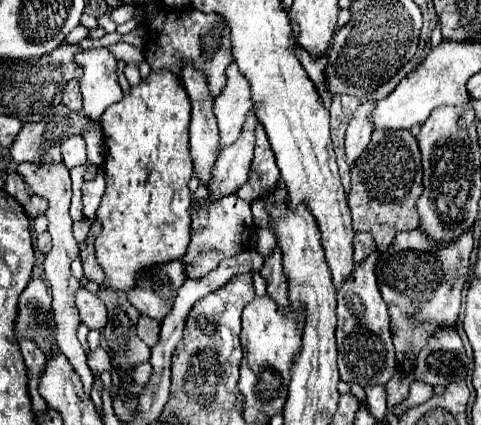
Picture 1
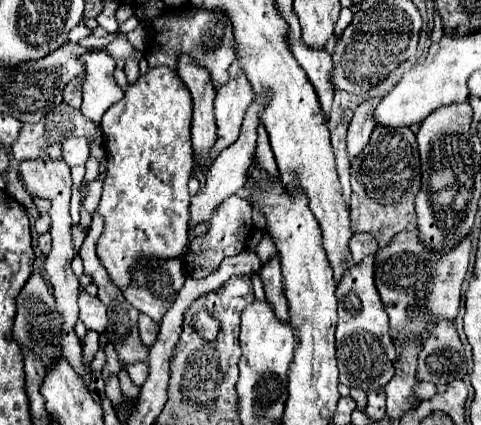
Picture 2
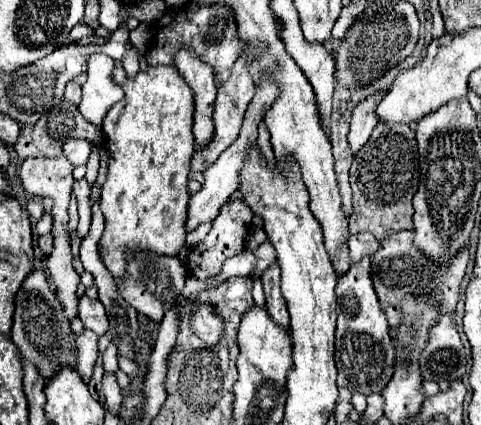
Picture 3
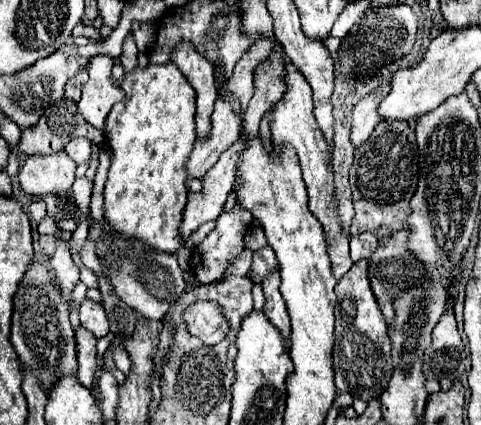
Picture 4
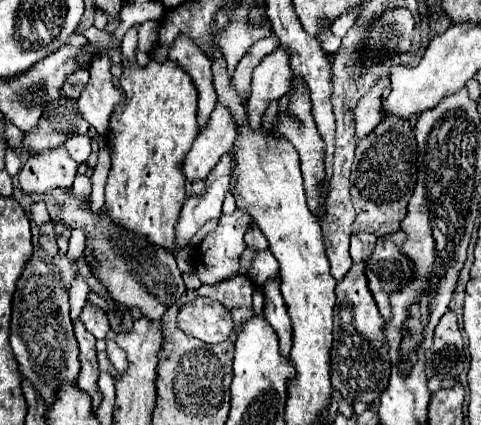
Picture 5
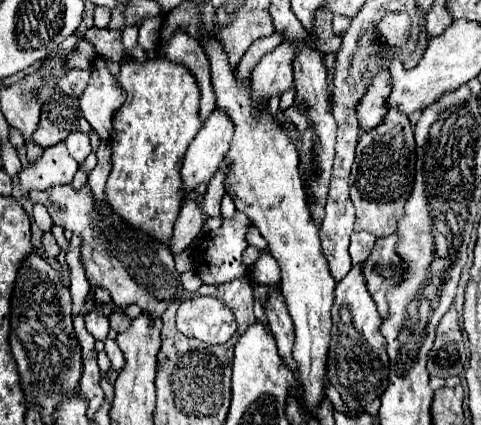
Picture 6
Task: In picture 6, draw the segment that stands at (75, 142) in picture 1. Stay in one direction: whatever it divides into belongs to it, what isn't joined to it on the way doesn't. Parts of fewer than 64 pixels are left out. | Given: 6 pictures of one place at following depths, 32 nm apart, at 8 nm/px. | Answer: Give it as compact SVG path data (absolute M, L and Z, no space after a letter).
M72 132L68 138L66 138L66 148L70 152L70 156L80 164L88 158L90 154L90 138L88 134L82 134L82 132Z

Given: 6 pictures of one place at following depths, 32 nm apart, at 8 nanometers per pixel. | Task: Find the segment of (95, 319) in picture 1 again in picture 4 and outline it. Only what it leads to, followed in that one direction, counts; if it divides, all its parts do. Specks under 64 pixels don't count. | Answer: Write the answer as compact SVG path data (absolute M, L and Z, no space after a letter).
M84 298L82 306L80 306L80 322L96 338L102 338L102 336L108 334L108 318L106 318L104 308L102 308L100 302Z

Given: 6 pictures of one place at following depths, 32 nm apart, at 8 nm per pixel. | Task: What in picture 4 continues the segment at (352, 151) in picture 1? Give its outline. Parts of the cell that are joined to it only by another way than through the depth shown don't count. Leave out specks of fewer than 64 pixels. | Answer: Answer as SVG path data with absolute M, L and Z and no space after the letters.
M382 84L378 90L374 90L372 94L364 96L352 112L352 132L350 132L350 140L354 148L360 148L360 144L364 144L364 140L368 140L368 136L372 134L374 126L380 122L380 116L376 112L380 100L384 96L388 96L390 86Z

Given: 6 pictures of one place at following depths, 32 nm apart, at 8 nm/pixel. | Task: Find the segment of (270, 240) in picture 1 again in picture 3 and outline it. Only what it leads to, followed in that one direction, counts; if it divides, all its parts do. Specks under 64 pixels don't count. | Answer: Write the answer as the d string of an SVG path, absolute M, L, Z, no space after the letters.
M266 240L264 244L260 244L260 248L258 248L254 254L256 254L256 258L258 258L258 266L254 268L252 276L260 276L262 270L270 266L270 260L276 260L276 250L272 248L270 240Z

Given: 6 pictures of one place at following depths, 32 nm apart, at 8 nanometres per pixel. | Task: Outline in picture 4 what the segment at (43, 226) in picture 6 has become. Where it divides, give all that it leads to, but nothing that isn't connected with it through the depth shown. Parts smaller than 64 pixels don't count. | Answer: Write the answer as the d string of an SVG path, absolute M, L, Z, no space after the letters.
M32 201L29 205L28 212L33 220L40 223L47 215L46 205L41 201Z

